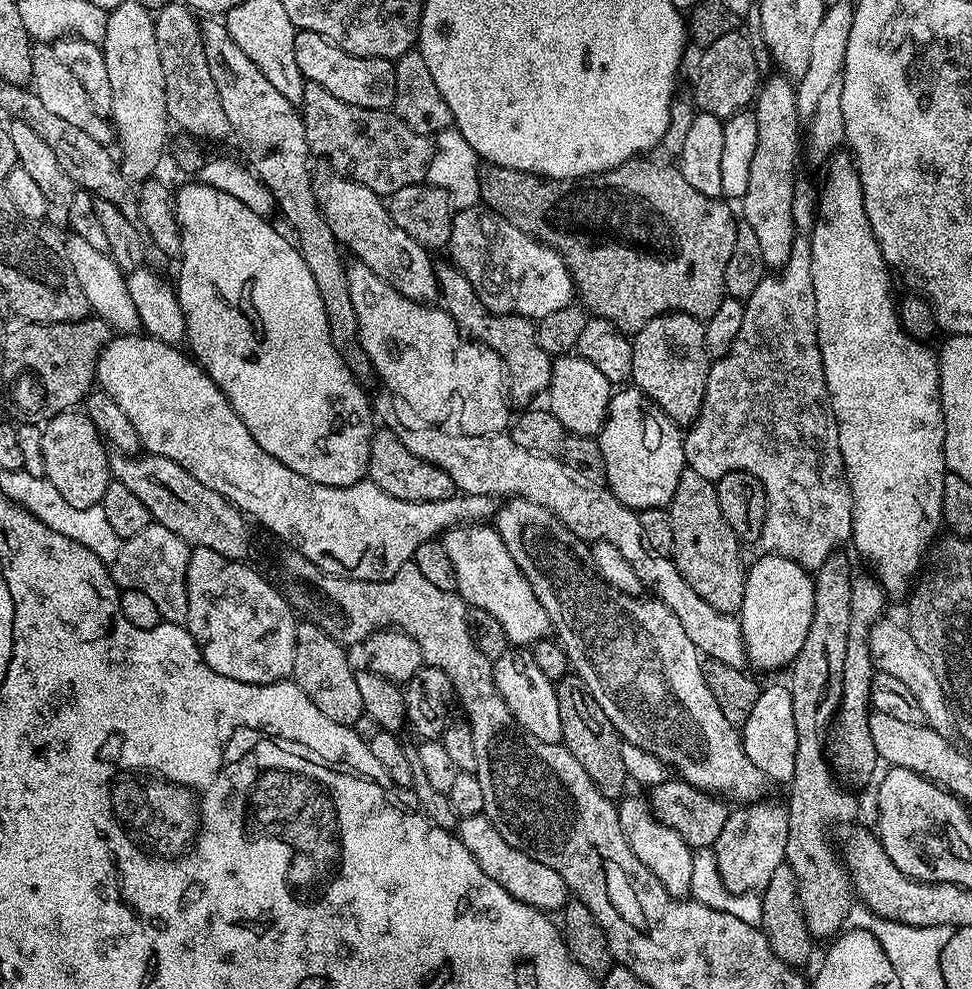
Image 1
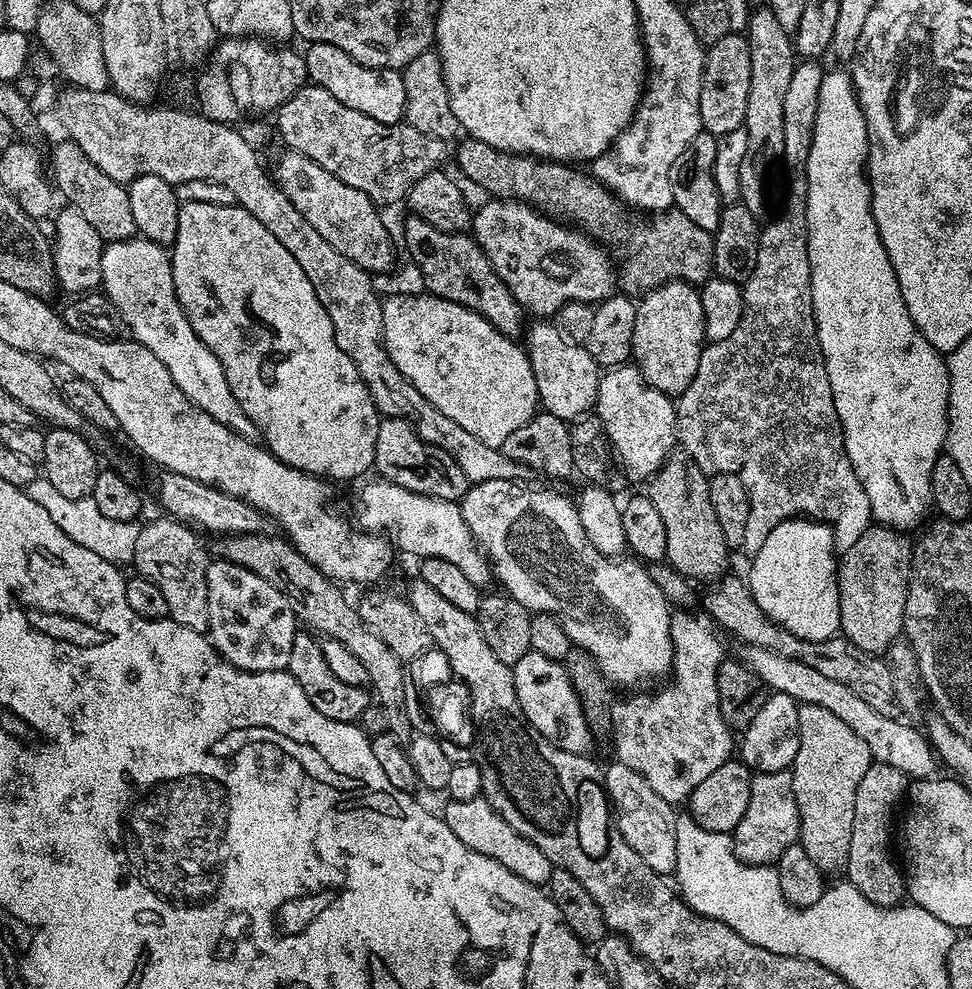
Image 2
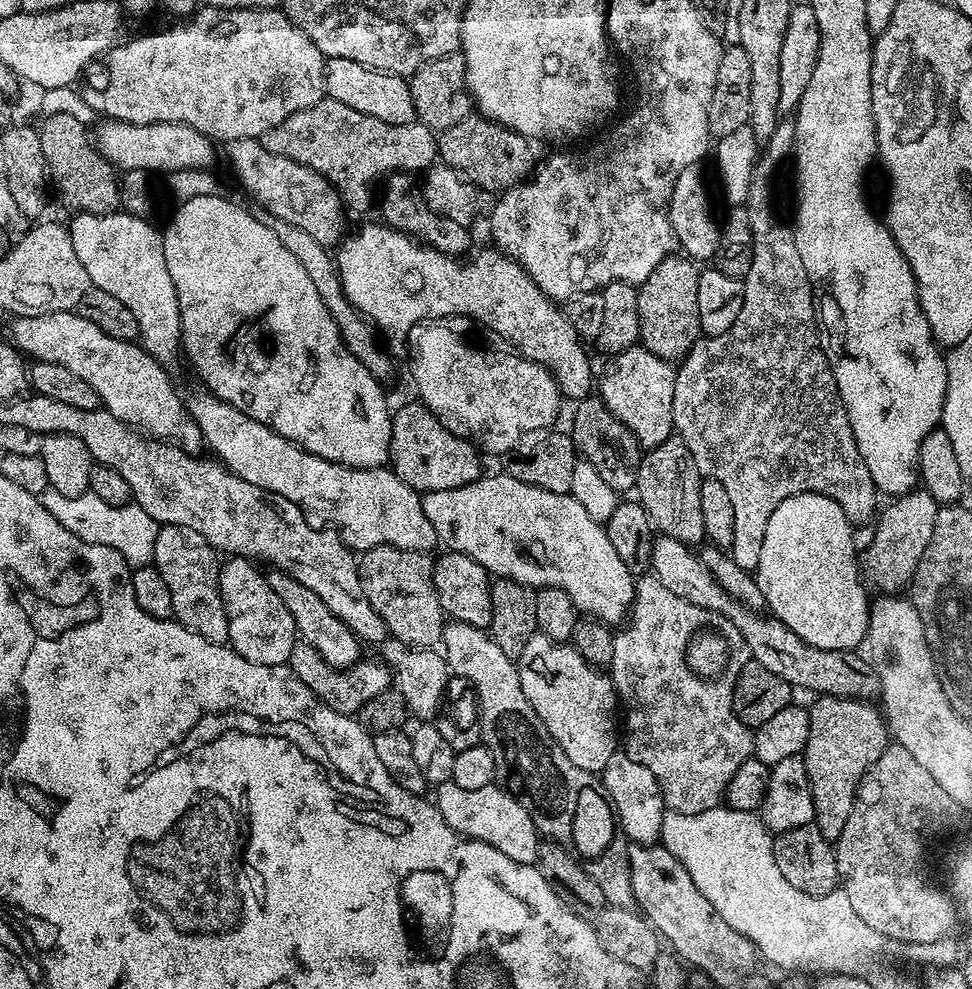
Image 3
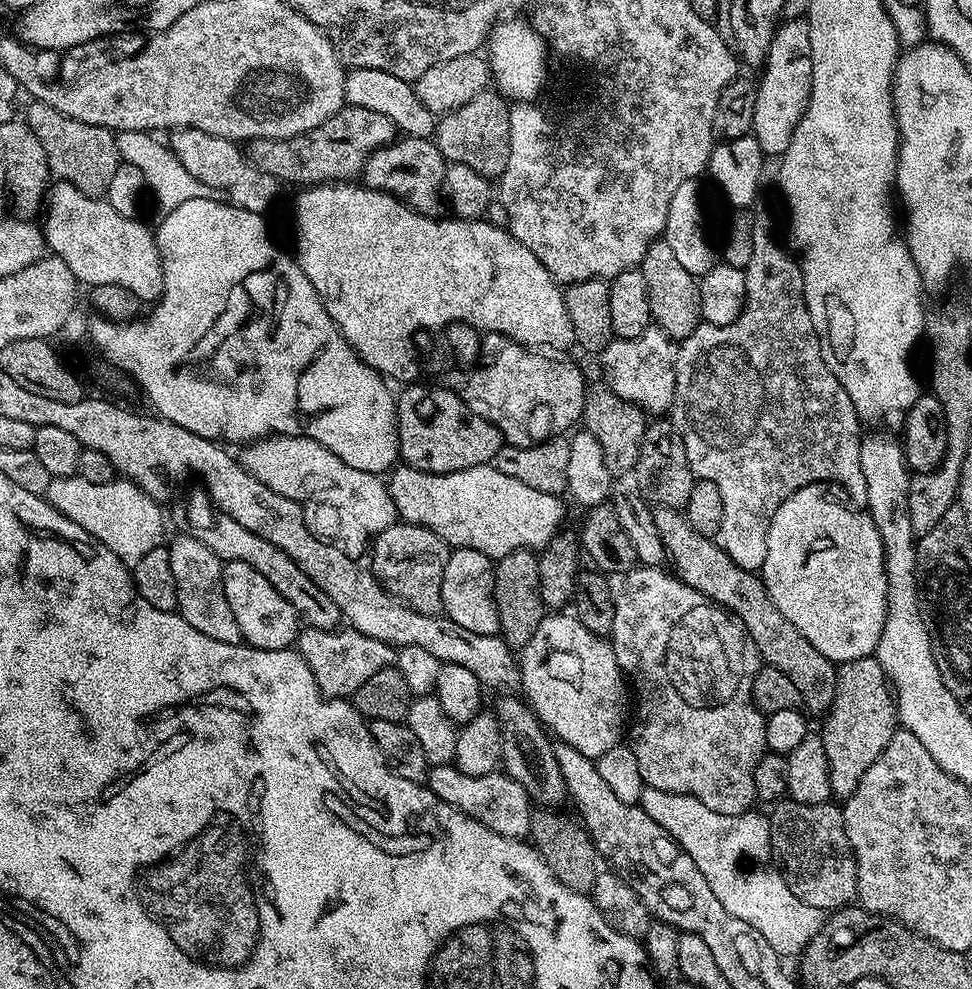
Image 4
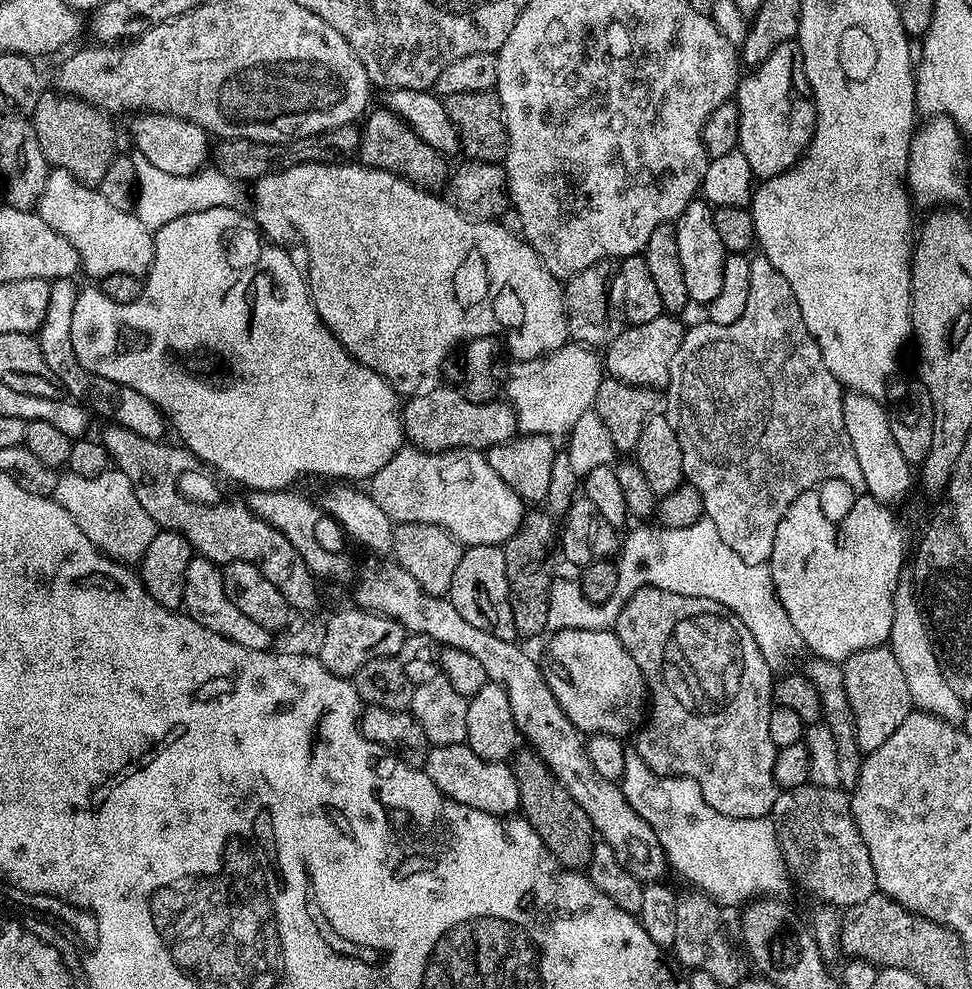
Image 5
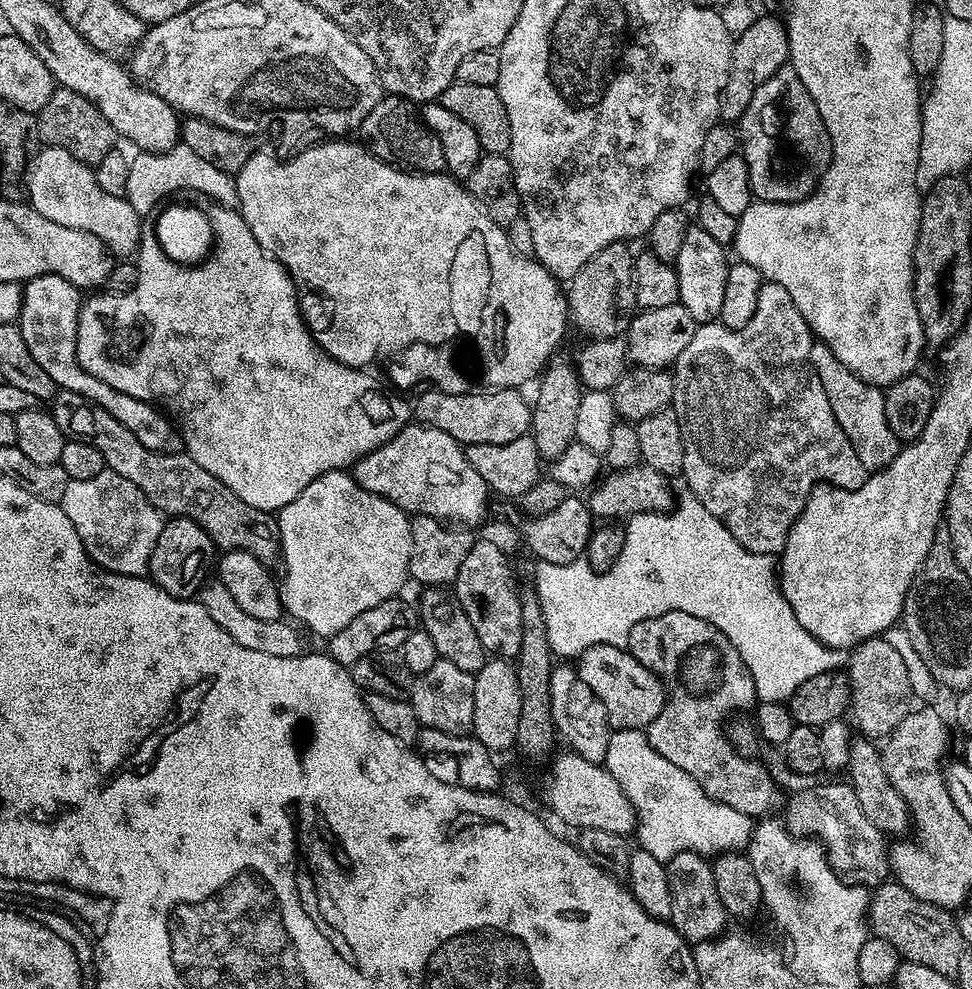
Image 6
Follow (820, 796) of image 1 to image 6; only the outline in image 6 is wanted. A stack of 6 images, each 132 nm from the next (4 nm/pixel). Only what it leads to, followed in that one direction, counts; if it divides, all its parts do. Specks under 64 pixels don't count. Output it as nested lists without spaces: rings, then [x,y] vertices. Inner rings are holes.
[[[886,638],[863,640],[851,649],[846,660],[848,681],[852,687],[850,712],[851,715],[856,715],[857,725],[855,724],[855,727],[863,735],[869,738],[887,738],[898,726],[898,722],[902,722],[902,718],[908,716],[910,711],[908,703],[912,700],[912,676],[908,673],[908,663],[906,657],[898,654],[898,650],[894,650],[894,646],[890,646],[890,642]]]

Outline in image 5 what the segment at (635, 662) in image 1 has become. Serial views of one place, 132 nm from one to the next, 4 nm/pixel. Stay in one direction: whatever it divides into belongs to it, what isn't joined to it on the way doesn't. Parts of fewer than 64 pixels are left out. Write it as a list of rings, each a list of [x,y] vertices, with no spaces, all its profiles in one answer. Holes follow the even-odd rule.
[[[401,446],[394,454],[394,458],[390,458],[390,462],[386,462],[386,466],[382,466],[382,470],[378,470],[378,474],[370,477],[370,483],[367,485],[366,491],[371,496],[374,506],[379,506],[382,514],[386,514],[386,518],[390,518],[393,525],[409,524],[410,522],[433,524],[439,528],[445,528],[454,539],[459,540],[461,545],[464,546],[474,544],[498,544],[502,546],[520,529],[520,525],[526,519],[526,501],[510,486],[506,486],[506,482],[502,482],[502,478],[498,478],[498,474],[488,465],[487,455],[483,451],[474,448],[452,448],[448,452],[423,452],[421,448]]]

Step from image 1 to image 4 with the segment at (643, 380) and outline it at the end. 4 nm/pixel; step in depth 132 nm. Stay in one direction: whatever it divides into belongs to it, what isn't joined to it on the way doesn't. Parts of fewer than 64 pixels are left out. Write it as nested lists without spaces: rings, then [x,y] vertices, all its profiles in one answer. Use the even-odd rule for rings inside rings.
[[[662,238],[652,241],[642,262],[638,265],[642,278],[646,278],[646,290],[650,294],[650,314],[652,323],[673,340],[685,340],[702,323],[700,314],[700,285],[697,277],[690,274],[678,263],[678,258],[670,251],[670,246]]]

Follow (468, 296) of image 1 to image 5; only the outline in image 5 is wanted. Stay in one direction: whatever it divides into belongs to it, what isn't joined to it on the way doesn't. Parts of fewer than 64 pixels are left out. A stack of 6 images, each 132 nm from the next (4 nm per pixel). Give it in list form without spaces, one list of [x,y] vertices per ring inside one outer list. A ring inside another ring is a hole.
[[[383,106],[373,107],[363,117],[360,133],[359,163],[394,174],[424,192],[439,193],[450,175],[449,157],[443,156],[430,142],[422,142],[401,116]]]

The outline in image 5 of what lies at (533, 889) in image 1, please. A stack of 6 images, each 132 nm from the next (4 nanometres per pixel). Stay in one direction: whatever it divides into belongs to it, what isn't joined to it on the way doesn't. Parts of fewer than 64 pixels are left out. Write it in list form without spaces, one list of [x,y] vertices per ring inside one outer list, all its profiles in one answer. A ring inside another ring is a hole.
[[[467,743],[429,747],[423,770],[430,782],[434,782],[434,786],[438,786],[438,790],[442,790],[446,798],[462,802],[462,806],[474,806],[474,810],[486,810],[486,814],[501,818],[520,812],[518,782],[511,767],[499,760],[478,758],[478,754],[474,754]]]

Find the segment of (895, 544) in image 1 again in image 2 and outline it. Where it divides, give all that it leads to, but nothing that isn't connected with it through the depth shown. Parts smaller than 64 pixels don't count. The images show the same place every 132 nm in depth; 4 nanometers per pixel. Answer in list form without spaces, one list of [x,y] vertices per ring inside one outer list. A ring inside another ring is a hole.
[[[825,71],[822,87],[818,89],[814,138],[804,167],[808,179],[804,217],[808,223],[816,337],[830,378],[834,410],[838,410],[844,431],[844,449],[854,466],[854,474],[858,474],[858,482],[862,482],[862,490],[866,490],[866,498],[870,498],[873,521],[885,528],[919,529],[929,519],[928,512],[933,511],[930,474],[934,462],[946,448],[950,374],[947,359],[922,338],[910,318],[910,310],[906,310],[906,302],[902,302],[894,266],[890,266],[886,246],[882,246],[882,238],[878,238],[878,226],[872,217],[867,163],[868,127],[852,84],[852,73]]]

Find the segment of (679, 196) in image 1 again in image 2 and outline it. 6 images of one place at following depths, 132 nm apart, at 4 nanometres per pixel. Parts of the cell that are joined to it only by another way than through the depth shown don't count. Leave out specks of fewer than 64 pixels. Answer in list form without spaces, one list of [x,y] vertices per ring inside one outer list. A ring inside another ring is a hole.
[[[471,138],[461,139],[456,146],[459,175],[469,176],[478,182],[478,186],[482,186],[489,197],[531,204],[545,216],[579,228],[593,240],[611,249],[614,256],[616,251],[618,284],[625,293],[643,294],[669,280],[683,280],[685,284],[700,286],[713,275],[713,233],[690,222],[686,214],[669,210],[657,212],[651,218],[640,218],[644,220],[632,220],[633,209],[621,197],[605,188],[595,176],[583,176],[576,172],[580,170],[575,167],[519,152],[503,152],[494,146],[486,146],[486,142]]]

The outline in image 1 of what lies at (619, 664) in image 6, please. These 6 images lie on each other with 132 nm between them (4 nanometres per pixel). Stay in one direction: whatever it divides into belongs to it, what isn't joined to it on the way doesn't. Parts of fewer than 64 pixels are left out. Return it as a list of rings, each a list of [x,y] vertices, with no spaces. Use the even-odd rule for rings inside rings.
[[[520,646],[509,647],[502,658],[492,661],[492,681],[502,702],[506,702],[508,712],[516,719],[521,733],[551,744],[563,741],[556,685],[553,680],[546,678],[546,674],[542,674],[542,669],[538,667],[538,662],[534,662],[531,651]]]

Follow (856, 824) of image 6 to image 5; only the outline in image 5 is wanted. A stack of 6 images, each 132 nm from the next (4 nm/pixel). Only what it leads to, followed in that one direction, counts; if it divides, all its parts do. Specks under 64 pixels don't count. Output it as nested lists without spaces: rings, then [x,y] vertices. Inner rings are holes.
[[[810,782],[798,786],[797,788],[783,789],[777,795],[774,806],[770,813],[770,819],[776,826],[776,843],[780,846],[780,853],[784,855],[784,867],[790,873],[791,879],[796,880],[809,892],[812,896],[817,896],[820,900],[825,900],[828,904],[833,904],[837,910],[843,910],[854,906],[858,902],[866,902],[866,898],[877,895],[876,879],[874,878],[874,866],[870,866],[870,850],[866,850],[866,842],[862,842],[862,834],[858,834],[858,826],[852,817],[852,802],[847,791],[840,788],[823,788],[822,786],[814,786]]]

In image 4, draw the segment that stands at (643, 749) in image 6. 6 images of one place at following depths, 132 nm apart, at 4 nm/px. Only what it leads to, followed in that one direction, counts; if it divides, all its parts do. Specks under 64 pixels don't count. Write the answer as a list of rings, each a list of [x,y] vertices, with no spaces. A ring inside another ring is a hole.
[[[645,787],[640,795],[639,805],[646,814],[650,814],[650,818],[654,818],[654,822],[658,822],[658,826],[662,826],[662,830],[675,838],[683,852],[694,858],[694,866],[702,870],[702,878],[710,882],[710,890],[714,890],[718,902],[722,902],[734,918],[742,918],[742,922],[754,926],[754,930],[758,930],[758,934],[762,934],[762,938],[766,938],[782,958],[796,958],[803,953],[804,947],[824,925],[826,912],[794,898],[779,871],[764,865],[772,860],[767,815],[718,814],[710,810],[710,806],[702,806],[702,802],[693,796],[670,794],[650,787]]]

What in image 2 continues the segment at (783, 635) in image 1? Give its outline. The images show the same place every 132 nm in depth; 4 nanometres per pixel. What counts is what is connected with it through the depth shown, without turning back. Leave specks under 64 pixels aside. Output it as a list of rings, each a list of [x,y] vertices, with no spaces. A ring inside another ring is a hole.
[[[797,518],[770,530],[762,550],[751,557],[746,583],[764,615],[803,640],[822,642],[840,632],[840,595],[836,581],[836,539],[829,524]]]

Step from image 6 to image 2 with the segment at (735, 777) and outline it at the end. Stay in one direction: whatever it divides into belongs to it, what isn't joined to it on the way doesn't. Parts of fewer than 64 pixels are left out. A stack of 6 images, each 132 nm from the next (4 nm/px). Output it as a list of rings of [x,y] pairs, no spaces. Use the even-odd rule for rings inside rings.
[[[688,610],[672,612],[672,684],[665,683],[661,692],[652,692],[649,696],[628,694],[625,700],[617,699],[612,706],[610,733],[610,741],[616,747],[615,759],[630,766],[630,770],[638,770],[638,774],[650,782],[654,794],[673,806],[683,805],[694,788],[710,778],[710,774],[714,774],[714,770],[726,763],[734,752],[733,729],[722,718],[718,706],[718,666],[726,659],[721,633],[705,615],[695,616],[684,611]]]

